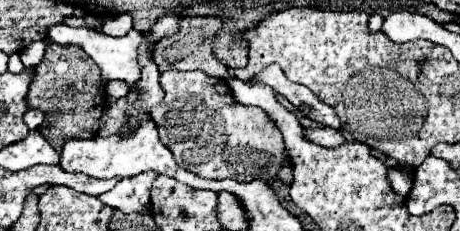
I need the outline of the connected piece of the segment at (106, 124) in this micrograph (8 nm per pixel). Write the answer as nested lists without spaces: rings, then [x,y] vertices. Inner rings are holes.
[[[144,40],[142,46],[138,48],[138,60],[140,60],[142,76],[140,76],[140,80],[134,84],[134,88],[132,88],[124,98],[106,104],[106,110],[104,110],[102,118],[100,118],[98,136],[108,138],[108,136],[114,136],[114,134],[132,134],[142,122],[152,120],[150,110],[152,110],[154,106],[158,106],[158,104],[162,102],[162,98],[164,98],[164,90],[162,90],[162,86],[160,86],[160,82],[158,82],[160,70],[158,70],[158,66],[154,64],[152,48],[154,48],[154,42],[150,42],[150,40]]]

